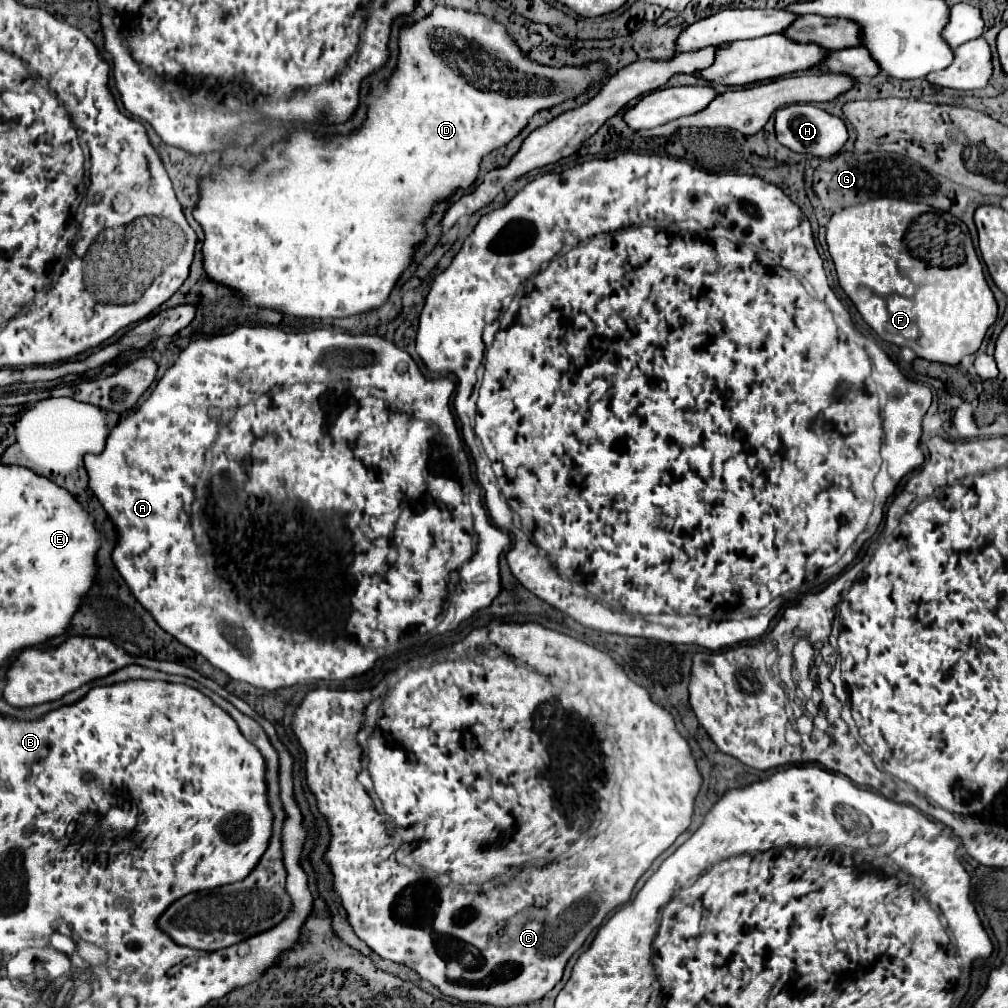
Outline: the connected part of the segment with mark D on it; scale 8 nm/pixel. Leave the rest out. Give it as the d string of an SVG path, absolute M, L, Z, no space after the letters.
M436 7L426 19L414 25L406 25L400 31L398 69L388 83L374 87L370 91L368 119L362 125L362 129L353 131L348 136L331 135L331 137L329 135L316 137L309 130L294 129L289 131L286 139L276 142L276 145L264 151L264 161L254 171L246 171L240 167L220 169L208 179L200 181L200 201L194 209L194 219L202 225L204 235L206 235L202 253L204 253L204 267L206 267L208 277L210 279L220 277L218 283L235 290L238 295L242 295L242 298L252 299L252 303L256 303L258 307L270 307L270 309L296 315L296 317L340 319L340 317L350 317L350 315L380 307L388 299L400 273L408 267L414 245L424 237L422 223L424 223L424 217L430 213L432 205L438 199L448 197L454 189L472 185L480 171L480 159L486 153L508 143L514 135L518 135L534 113L580 95L588 85L596 85L600 77L606 79L606 69L602 63L592 63L588 67L560 67L560 69L538 65L520 53L520 49L508 37L506 29L500 23L486 19L484 15L478 15L478 13Z

